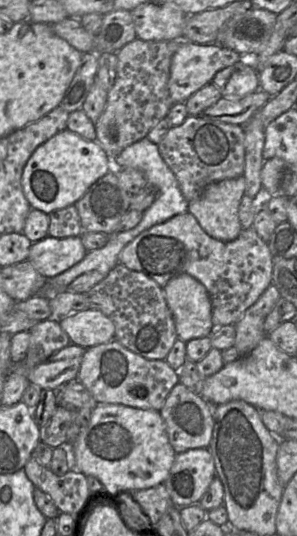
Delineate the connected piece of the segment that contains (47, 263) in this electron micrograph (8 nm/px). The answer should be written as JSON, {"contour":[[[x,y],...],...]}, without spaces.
{"contour":[[[47,236],[31,245],[28,260],[44,277],[50,279],[79,263],[87,254],[81,237]]]}

